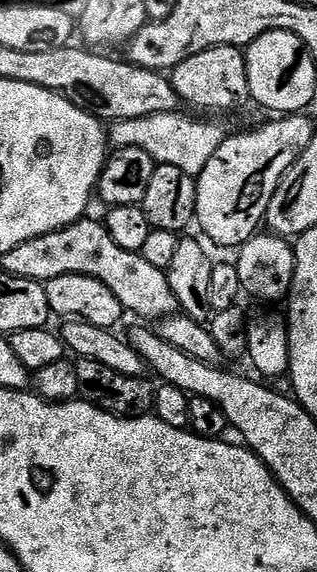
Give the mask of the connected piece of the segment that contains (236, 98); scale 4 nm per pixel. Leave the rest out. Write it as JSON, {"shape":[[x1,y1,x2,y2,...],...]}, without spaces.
{"shape":[[219,46,208,48,175,66,171,70,171,83,182,105,206,108,209,112,229,112,250,103,249,79,245,65,245,53,240,48]]}

